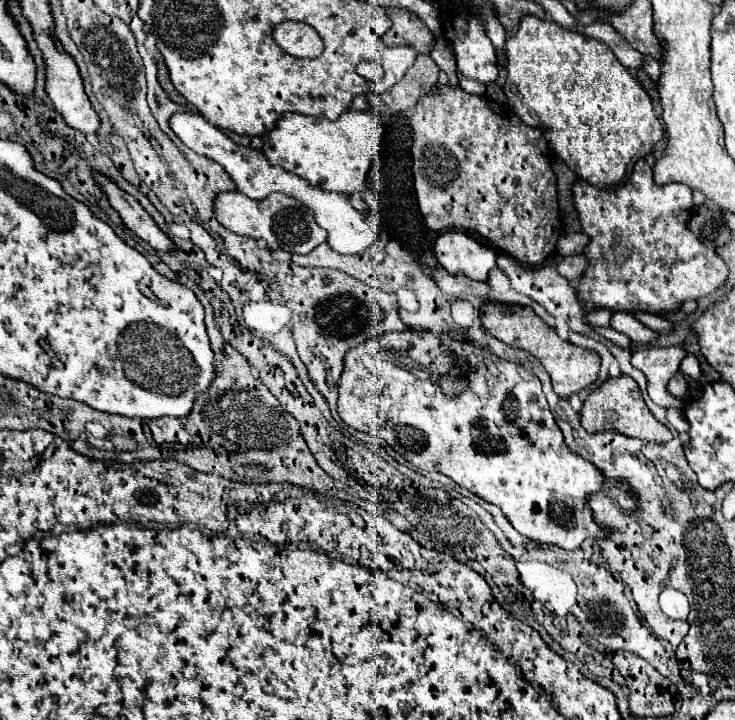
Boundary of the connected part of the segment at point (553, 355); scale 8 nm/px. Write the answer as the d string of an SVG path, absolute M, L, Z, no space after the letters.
M484 302L480 306L480 320L484 324L484 328L498 340L506 342L508 346L514 348L522 348L528 350L530 354L534 354L542 366L546 368L546 372L552 378L552 386L554 392L562 398L568 398L570 394L580 392L582 388L586 388L588 384L592 384L598 378L598 368L600 368L600 356L594 350L586 350L580 346L574 346L568 340L562 340L542 318L536 316L536 312L528 306L516 306L512 316L504 316L500 312L500 306L494 302Z

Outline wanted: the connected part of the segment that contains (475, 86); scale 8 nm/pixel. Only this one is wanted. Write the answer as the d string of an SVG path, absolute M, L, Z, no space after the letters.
M456 72L456 76L458 76L458 84L462 86L462 90L466 90L466 92L470 92L470 94L484 94L484 90L486 90L486 86L482 84L478 84L478 82L474 82L474 80L468 80L468 78L464 78L462 76L462 72Z

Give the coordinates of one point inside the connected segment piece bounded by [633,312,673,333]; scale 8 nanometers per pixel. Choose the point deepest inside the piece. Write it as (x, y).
(656, 323)

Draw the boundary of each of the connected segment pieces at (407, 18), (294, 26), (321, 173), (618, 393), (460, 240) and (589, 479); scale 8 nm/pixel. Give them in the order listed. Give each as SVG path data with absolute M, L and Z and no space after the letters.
M388 8L386 14L392 22L392 28L384 36L384 42L388 46L410 44L412 48L416 48L422 54L428 54L432 50L434 36L414 12L410 12L406 8Z
M282 22L274 28L274 40L290 54L298 58L318 58L324 52L320 34L304 22Z
M348 110L340 116L340 120L286 114L268 134L262 150L266 150L266 158L270 160L270 164L304 178L312 188L352 194L362 192L366 176L372 168L372 160L380 152L382 138L384 128L380 120L368 112Z
M630 376L620 378L608 378L602 382L596 390L590 392L590 396L584 400L580 422L588 432L600 432L600 430L616 430L626 436L634 436L640 440L654 440L654 442L668 442L672 440L672 432L660 424L652 412L648 410L642 392L638 384Z
M444 232L434 242L438 262L450 272L464 272L468 278L486 282L488 272L496 266L496 252L484 248L476 238L464 232Z
M404 330L404 332L390 332L384 336L376 336L370 338L366 342L362 342L358 348L352 348L346 354L344 360L344 372L340 378L340 386L338 386L338 414L340 418L350 426L356 428L360 432L368 432L374 436L380 436L382 440L386 440L394 450L398 450L412 466L420 468L420 470L428 470L428 472L440 472L448 478L452 478L456 484L460 484L462 488L468 488L472 494L480 496L482 500L498 506L504 516L510 520L510 524L516 528L516 532L520 532L522 536L540 542L540 544L554 544L560 546L564 550L578 550L580 544L588 538L596 538L596 540L604 540L608 536L606 528L602 528L592 514L592 508L588 506L588 498L596 492L604 490L606 484L606 476L602 476L602 470L598 470L592 462L588 462L586 458L582 458L580 454L572 452L566 442L564 436L548 408L546 396L542 392L542 384L538 380L538 376L534 376L534 372L518 366L518 364L510 364L498 356L494 356L490 350L480 348L472 342L466 340L456 340L450 338L448 334L432 334L430 330Z

